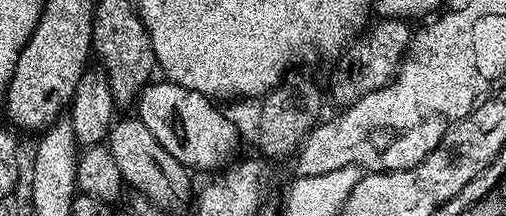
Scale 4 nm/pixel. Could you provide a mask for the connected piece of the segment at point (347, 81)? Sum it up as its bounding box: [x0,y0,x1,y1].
[332,19,414,106]

